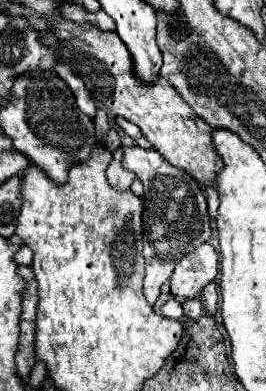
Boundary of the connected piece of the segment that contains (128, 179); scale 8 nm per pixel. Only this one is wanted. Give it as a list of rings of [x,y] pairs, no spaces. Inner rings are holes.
[[[120,146],[116,152],[114,152],[114,158],[108,166],[108,182],[118,188],[118,190],[126,190],[130,188],[132,180],[134,180],[134,172],[128,172],[124,166],[122,166],[122,158],[124,158],[124,148]]]

